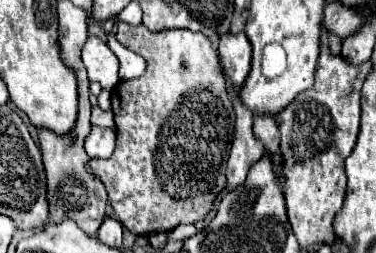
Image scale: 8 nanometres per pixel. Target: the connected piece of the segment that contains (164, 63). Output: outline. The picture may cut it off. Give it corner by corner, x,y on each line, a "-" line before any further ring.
118,23
118,31
116,31
116,39
130,51
142,55
148,63
148,69
142,77
138,79
126,79
120,81
114,91
112,91
112,113
114,113
114,123
116,123
116,149
112,153
110,159
90,159
90,169
94,171
96,177
102,179
102,183
106,185
110,203
118,215
118,221
132,231
134,235
152,235
156,231
172,231
174,227
178,227
180,223
196,223
202,221
210,209
214,199
218,197
218,193
226,187
226,161
228,161
228,153
230,153
230,145
232,145
232,135
234,135
234,105
228,97
226,91
226,79
222,75
220,69
220,59
216,49
212,47
210,39
206,39
206,35
202,33
194,33
188,29
166,29
166,31
150,31
144,25
132,27
128,23

